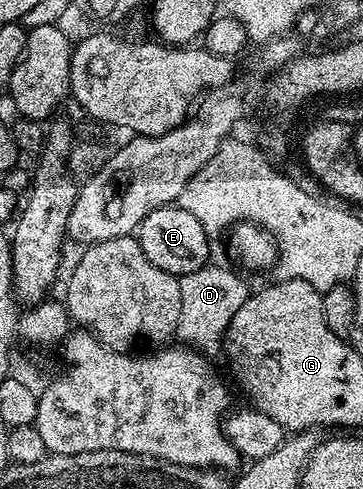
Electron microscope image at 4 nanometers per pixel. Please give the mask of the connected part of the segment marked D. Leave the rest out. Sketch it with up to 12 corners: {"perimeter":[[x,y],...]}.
{"perimeter":[[214,265],[178,278],[177,341],[210,356],[252,293]]}

